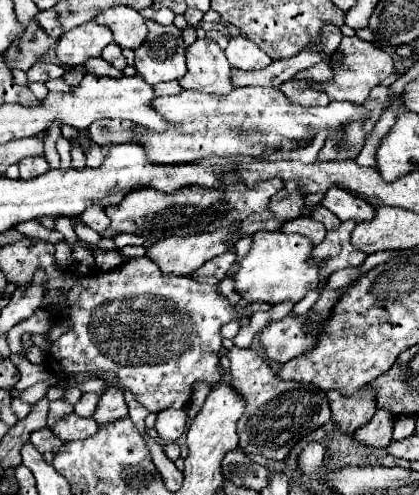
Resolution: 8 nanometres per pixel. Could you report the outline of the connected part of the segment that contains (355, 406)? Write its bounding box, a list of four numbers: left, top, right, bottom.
[328,385,376,433]

